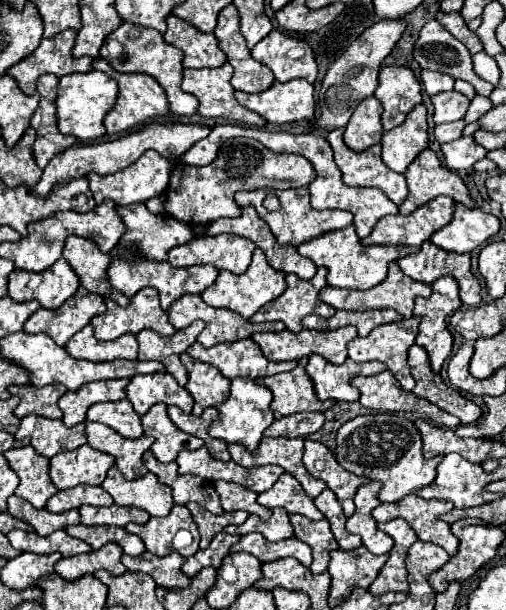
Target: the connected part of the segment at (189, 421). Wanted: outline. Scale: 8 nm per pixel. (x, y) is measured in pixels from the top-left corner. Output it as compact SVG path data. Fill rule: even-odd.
M169 407L169 417L181 431L203 439L203 435L209 431L211 423L219 417L219 411L217 409L207 409L201 417L195 417L195 415L185 415L179 407Z

